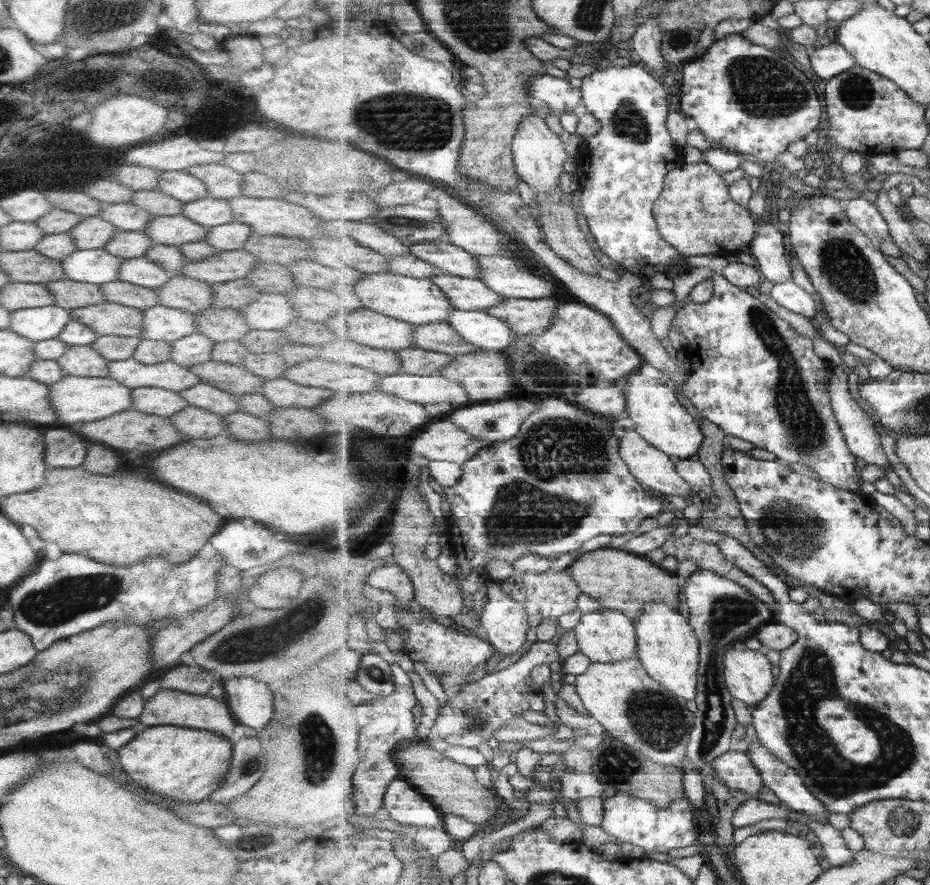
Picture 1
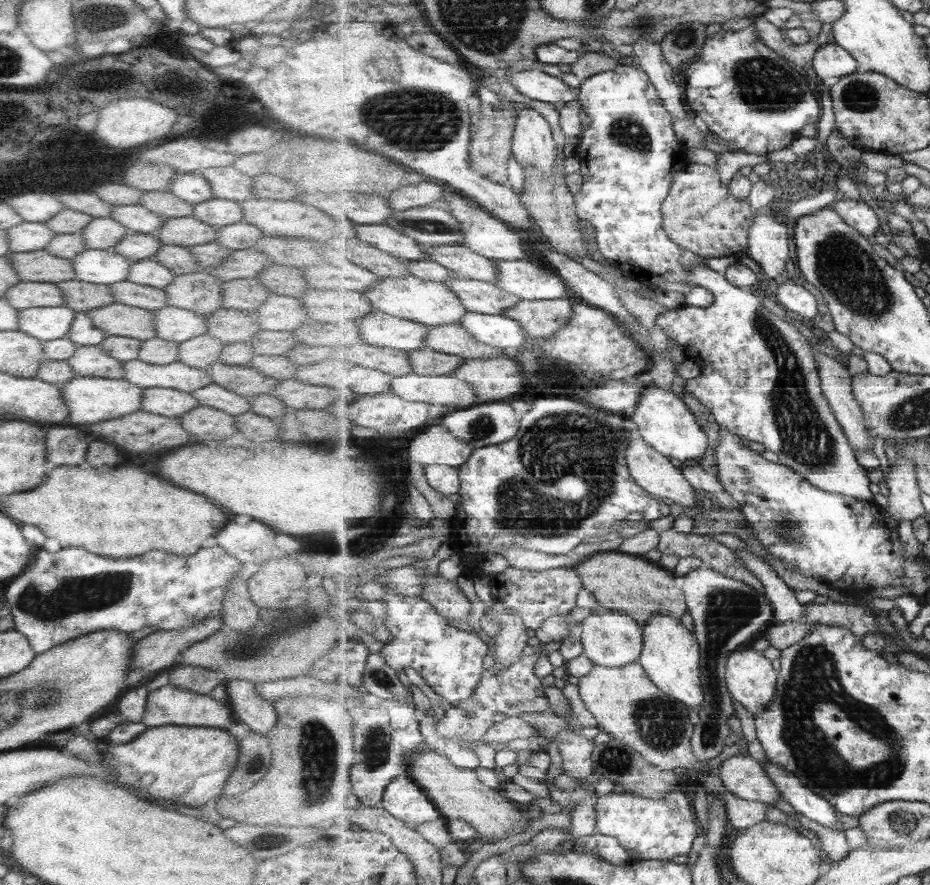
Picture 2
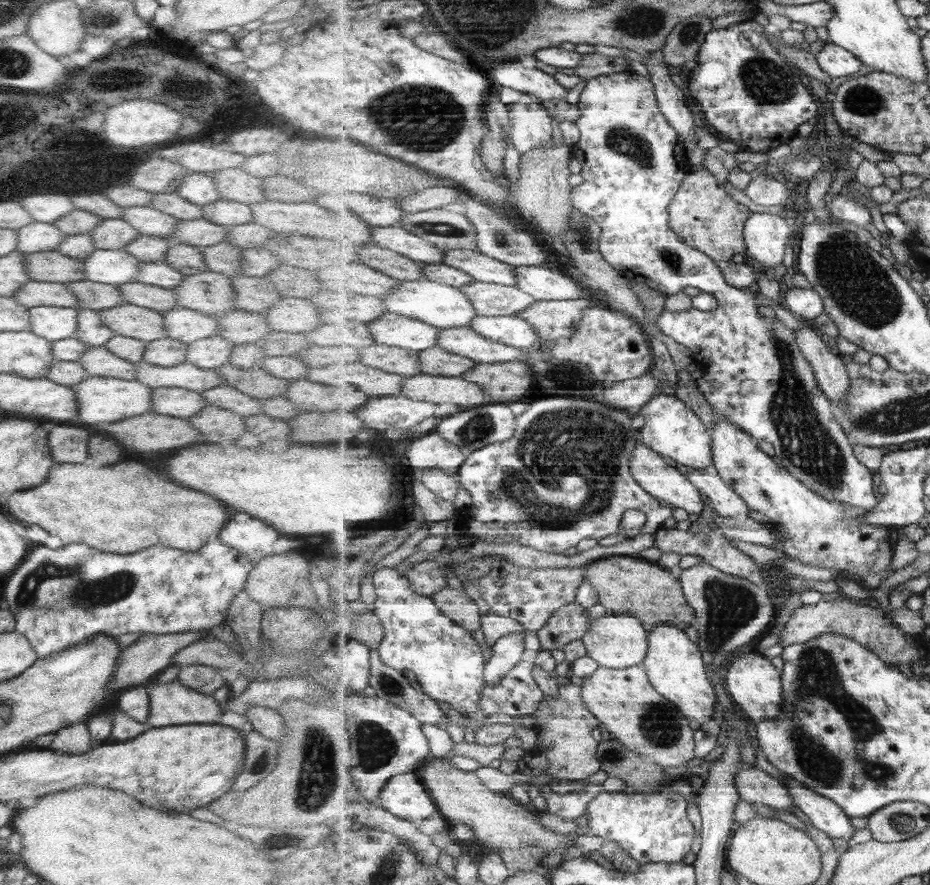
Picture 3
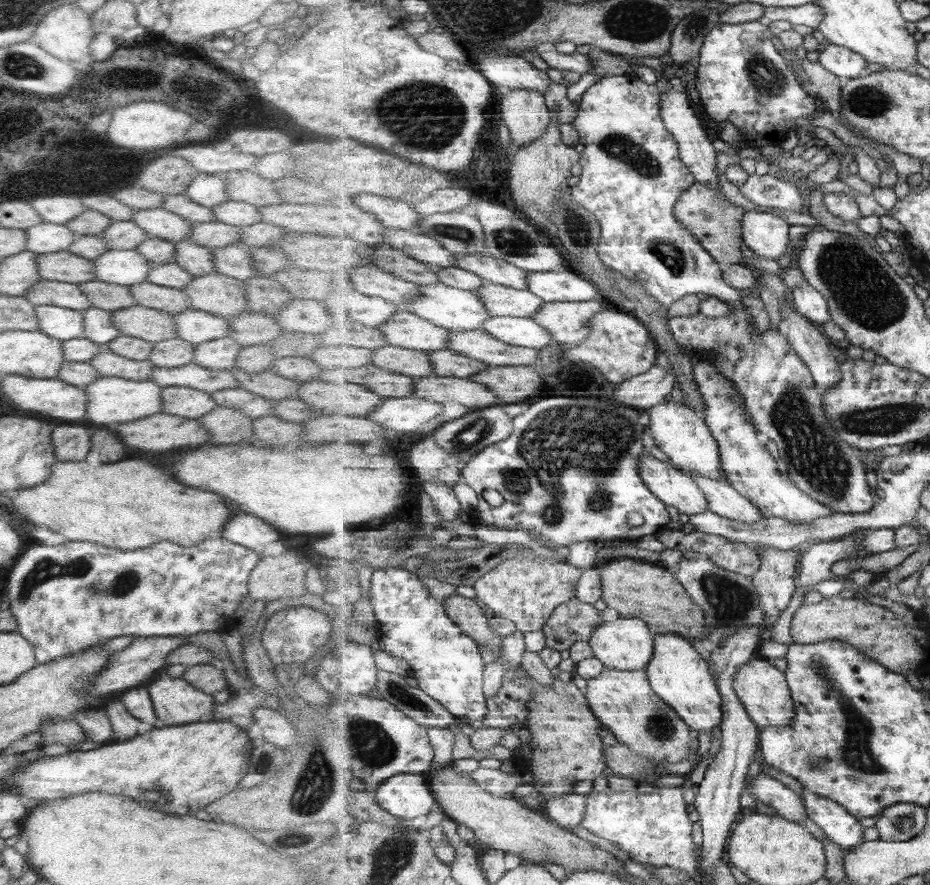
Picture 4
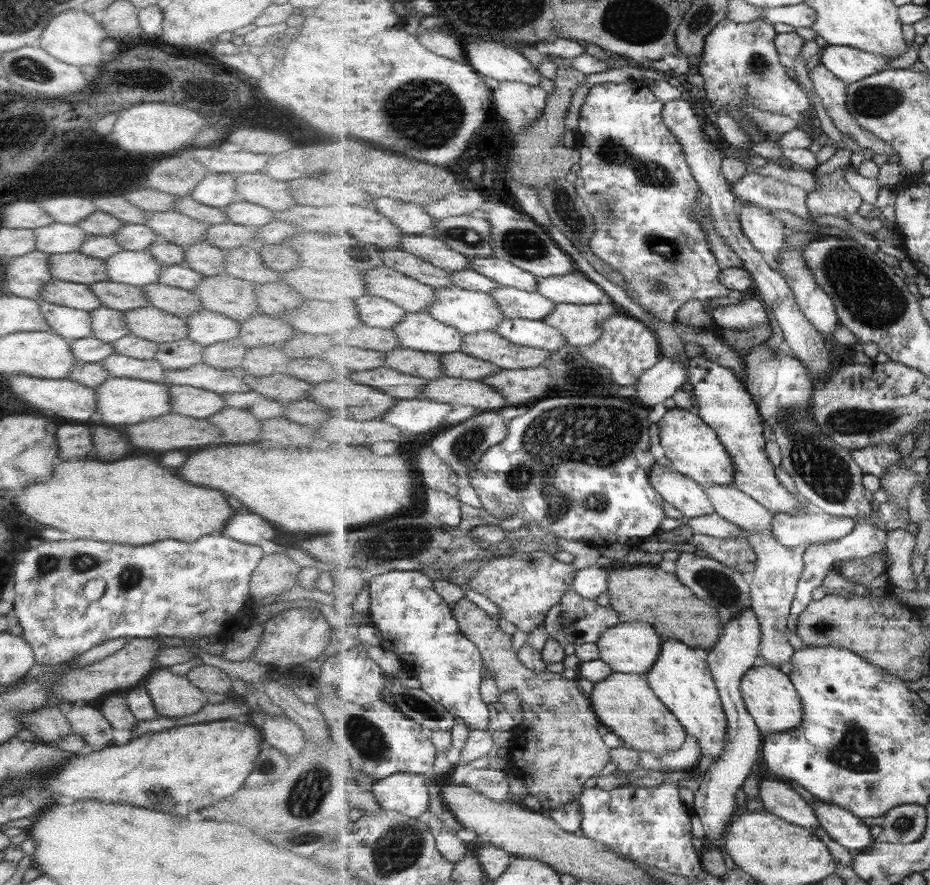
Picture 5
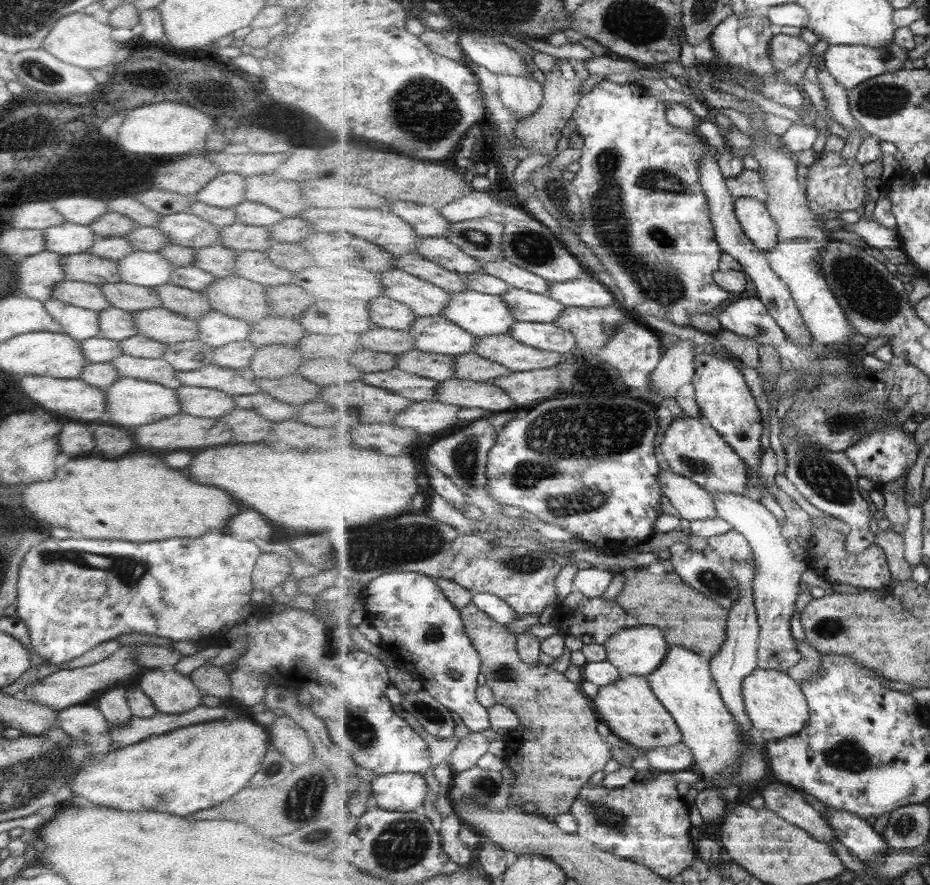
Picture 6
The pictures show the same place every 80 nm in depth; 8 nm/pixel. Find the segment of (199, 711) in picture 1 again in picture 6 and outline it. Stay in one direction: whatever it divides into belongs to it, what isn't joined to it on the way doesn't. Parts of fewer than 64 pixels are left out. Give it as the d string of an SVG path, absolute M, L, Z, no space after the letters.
M151 669L139 676L134 687L143 692L156 713L179 714L200 706L203 696L189 678L174 671Z

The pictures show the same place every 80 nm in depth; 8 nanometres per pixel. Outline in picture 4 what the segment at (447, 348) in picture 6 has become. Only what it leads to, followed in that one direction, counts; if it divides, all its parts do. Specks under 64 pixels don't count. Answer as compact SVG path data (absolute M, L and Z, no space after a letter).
M408 310L397 311L385 326L380 326L387 345L416 351L450 348L451 332Z

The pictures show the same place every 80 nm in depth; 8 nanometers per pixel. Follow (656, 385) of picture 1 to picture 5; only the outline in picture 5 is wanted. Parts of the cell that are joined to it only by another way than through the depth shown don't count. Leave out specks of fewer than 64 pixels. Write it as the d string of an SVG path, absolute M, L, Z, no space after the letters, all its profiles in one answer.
M673 407L657 422L659 428L660 444L663 446L664 454L671 463L675 472L681 472L684 476L691 477L703 486L734 484L735 465L733 459L727 452L718 432L711 428L698 413L690 409Z

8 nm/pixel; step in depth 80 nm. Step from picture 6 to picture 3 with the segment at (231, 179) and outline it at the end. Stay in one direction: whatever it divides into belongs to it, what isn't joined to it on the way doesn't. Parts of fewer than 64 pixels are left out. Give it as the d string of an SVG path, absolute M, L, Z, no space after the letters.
M187 173L175 192L183 200L197 207L217 202L217 190L210 176L205 174Z

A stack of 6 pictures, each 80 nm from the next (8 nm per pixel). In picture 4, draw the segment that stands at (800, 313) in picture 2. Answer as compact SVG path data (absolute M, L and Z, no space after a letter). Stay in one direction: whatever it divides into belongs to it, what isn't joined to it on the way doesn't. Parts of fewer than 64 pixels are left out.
M809 283L793 289L792 301L796 309L816 325L821 326L824 322L832 319L829 300Z

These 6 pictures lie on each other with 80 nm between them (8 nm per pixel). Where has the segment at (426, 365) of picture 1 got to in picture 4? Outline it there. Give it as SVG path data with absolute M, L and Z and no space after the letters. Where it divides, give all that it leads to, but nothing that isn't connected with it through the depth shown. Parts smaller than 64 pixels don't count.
M450 348L438 351L427 351L433 374L460 379L470 379L471 376L485 370L489 364L453 352Z

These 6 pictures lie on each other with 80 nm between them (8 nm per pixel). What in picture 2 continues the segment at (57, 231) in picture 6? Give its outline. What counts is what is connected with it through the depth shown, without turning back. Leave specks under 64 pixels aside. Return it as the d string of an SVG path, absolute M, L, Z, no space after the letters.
M21 222L6 232L9 253L41 250L54 235L44 223L35 222Z

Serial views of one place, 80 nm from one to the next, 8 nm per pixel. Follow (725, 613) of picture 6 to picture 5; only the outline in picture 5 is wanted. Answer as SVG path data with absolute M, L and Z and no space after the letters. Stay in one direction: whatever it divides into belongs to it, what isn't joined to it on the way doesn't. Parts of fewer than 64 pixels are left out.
M640 564L640 565L625 565L625 567L615 567L610 568L609 571L609 586L608 594L610 595L610 605L620 614L622 621L629 622L639 622L643 621L653 625L653 628L662 636L663 639L673 639L683 641L685 644L691 645L693 648L698 650L703 649L709 650L715 646L716 642L719 640L719 637L722 635L723 630L721 627L725 626L719 620L718 612L716 608L713 608L710 601L701 600L686 584L682 583L682 580L679 580L679 577L675 573L665 572L661 570L658 565L653 564Z

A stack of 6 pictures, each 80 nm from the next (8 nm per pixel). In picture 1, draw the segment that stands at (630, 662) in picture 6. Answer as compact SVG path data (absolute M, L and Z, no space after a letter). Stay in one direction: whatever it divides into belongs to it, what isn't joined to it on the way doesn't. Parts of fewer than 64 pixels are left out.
M603 610L581 614L580 621L573 628L580 651L588 656L592 663L613 664L627 659L637 659L638 636L635 621L622 612Z

